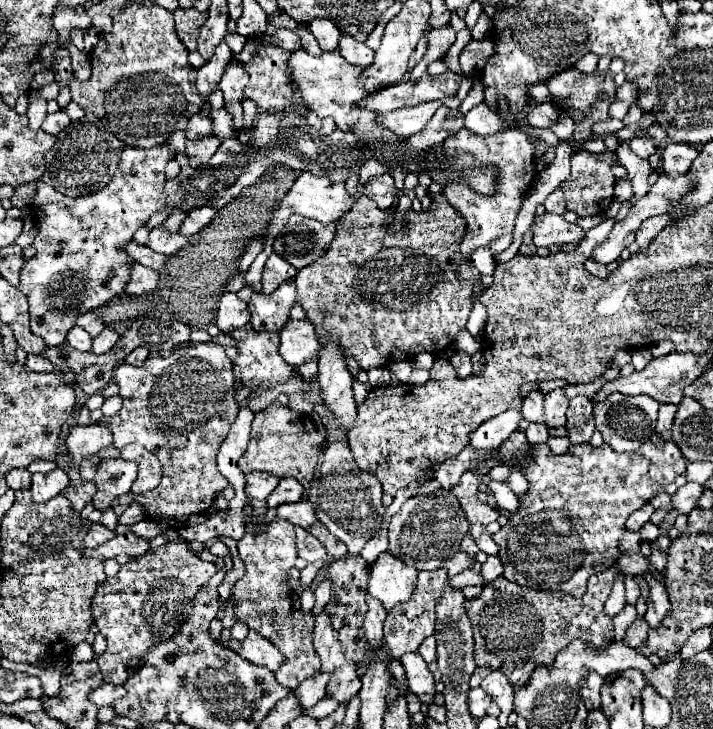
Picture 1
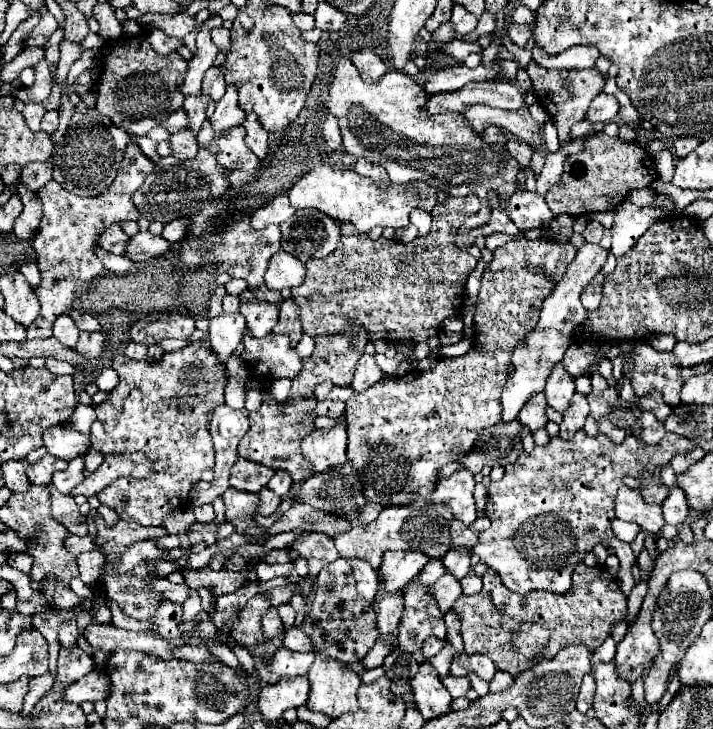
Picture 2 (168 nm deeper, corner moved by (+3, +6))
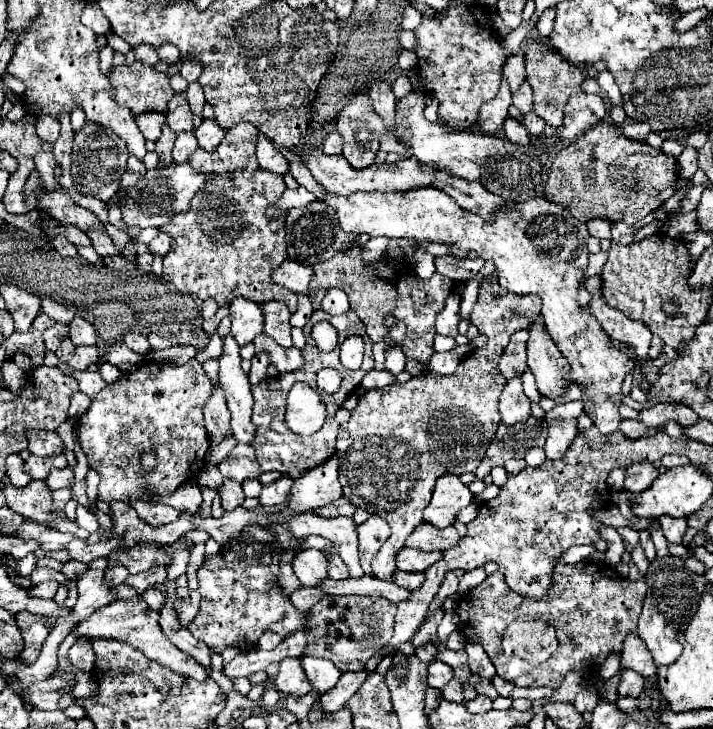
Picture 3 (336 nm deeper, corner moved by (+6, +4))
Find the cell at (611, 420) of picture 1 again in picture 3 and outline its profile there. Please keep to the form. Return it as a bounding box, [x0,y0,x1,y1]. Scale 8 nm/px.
[321,188,634,434]

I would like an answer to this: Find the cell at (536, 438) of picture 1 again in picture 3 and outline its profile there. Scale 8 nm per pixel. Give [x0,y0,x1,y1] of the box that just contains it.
[525,448,545,466]

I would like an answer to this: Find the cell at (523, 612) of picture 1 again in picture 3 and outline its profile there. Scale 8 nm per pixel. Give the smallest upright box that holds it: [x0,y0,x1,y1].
[457,561,647,688]

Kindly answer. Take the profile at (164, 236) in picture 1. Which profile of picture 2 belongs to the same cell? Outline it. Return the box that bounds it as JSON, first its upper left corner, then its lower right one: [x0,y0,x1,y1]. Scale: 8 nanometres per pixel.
[124,232,172,262]

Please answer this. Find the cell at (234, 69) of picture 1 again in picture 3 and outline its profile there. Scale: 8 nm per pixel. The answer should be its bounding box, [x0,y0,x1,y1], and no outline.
[195,118,225,152]

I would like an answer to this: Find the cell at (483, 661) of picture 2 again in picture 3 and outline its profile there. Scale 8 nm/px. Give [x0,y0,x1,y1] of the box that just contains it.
[465,644,495,680]

